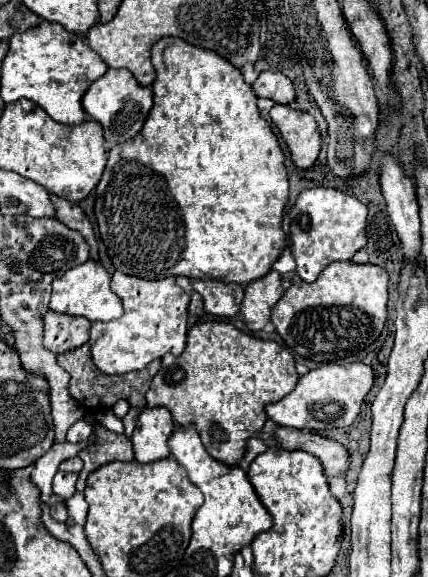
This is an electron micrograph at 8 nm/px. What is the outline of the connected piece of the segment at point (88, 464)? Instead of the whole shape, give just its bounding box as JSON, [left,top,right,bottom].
[76,425,133,493]

